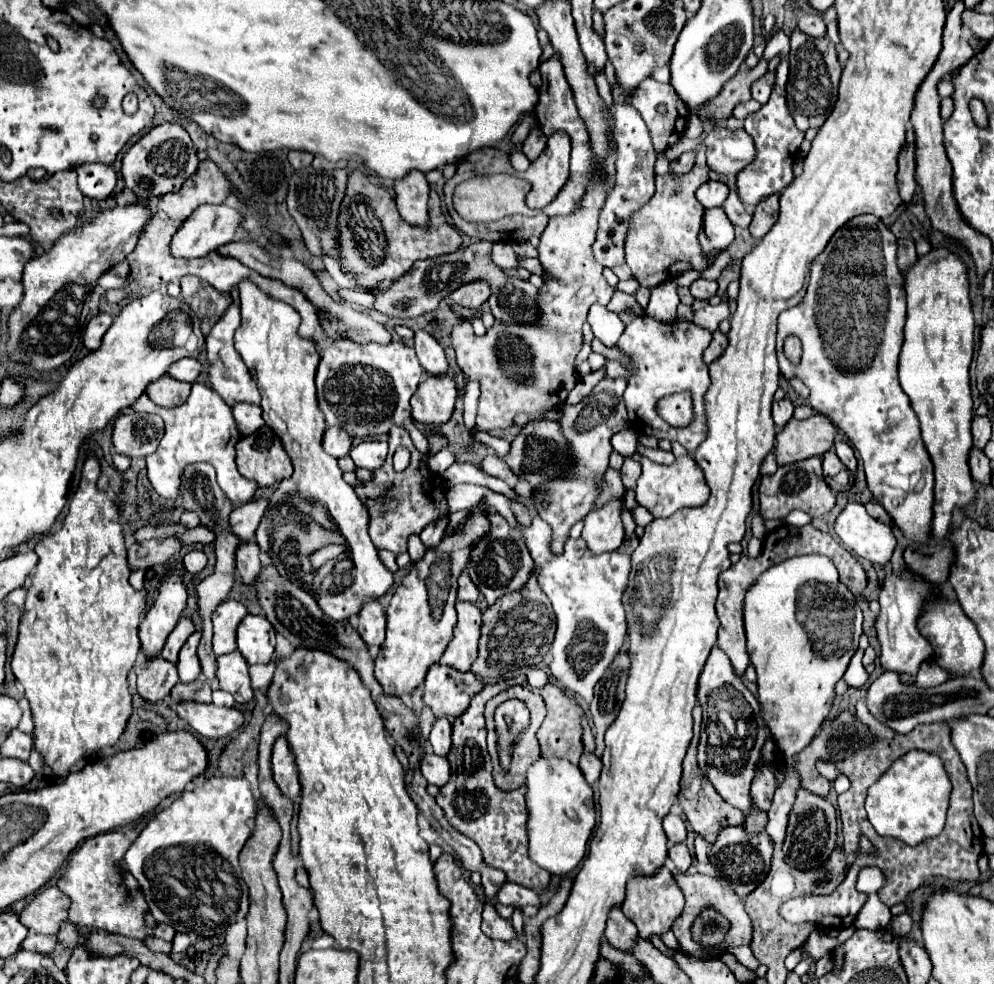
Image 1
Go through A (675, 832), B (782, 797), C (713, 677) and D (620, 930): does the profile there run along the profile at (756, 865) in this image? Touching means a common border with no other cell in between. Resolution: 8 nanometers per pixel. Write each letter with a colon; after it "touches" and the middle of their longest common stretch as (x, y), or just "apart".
A: apart
B: touches (771, 839)
C: touches (751, 832)
D: apart

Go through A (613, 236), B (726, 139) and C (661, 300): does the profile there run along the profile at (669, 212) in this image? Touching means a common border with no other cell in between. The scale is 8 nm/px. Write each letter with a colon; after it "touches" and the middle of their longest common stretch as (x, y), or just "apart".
A: touches (632, 217)
B: touches (705, 156)
C: touches (662, 283)

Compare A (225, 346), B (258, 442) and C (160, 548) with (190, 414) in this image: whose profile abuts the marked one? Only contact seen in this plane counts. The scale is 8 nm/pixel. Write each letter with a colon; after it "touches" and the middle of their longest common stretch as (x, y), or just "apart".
A: touches (219, 395)
B: touches (237, 466)
C: apart

